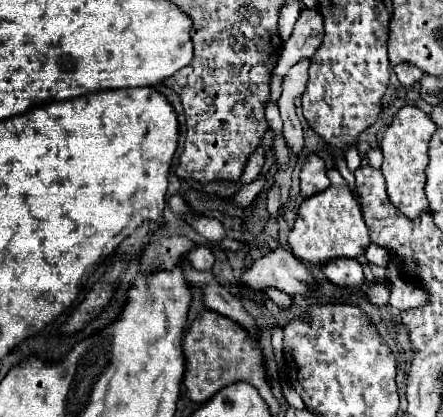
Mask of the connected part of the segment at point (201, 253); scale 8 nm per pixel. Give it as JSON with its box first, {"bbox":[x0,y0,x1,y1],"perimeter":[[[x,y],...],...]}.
{"bbox":[187,247,213,271],"perimeter":[[[197,247],[197,249],[193,249],[191,253],[187,253],[187,257],[189,257],[189,261],[191,261],[191,265],[195,267],[195,269],[199,269],[199,271],[207,271],[207,269],[211,269],[213,267],[213,253],[209,251],[209,249],[203,249],[203,247]]]}

